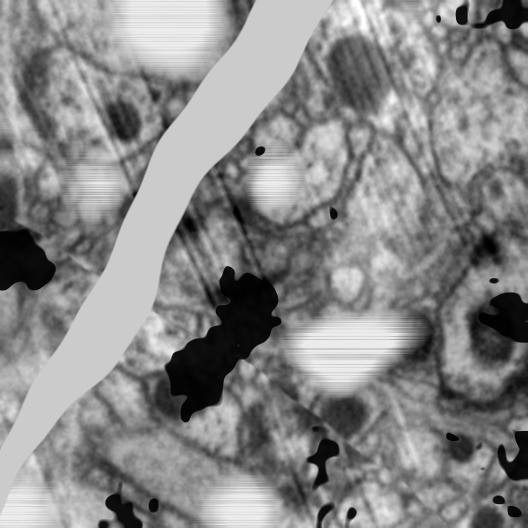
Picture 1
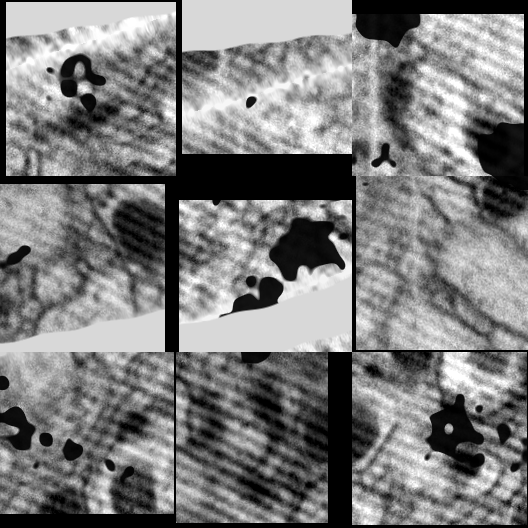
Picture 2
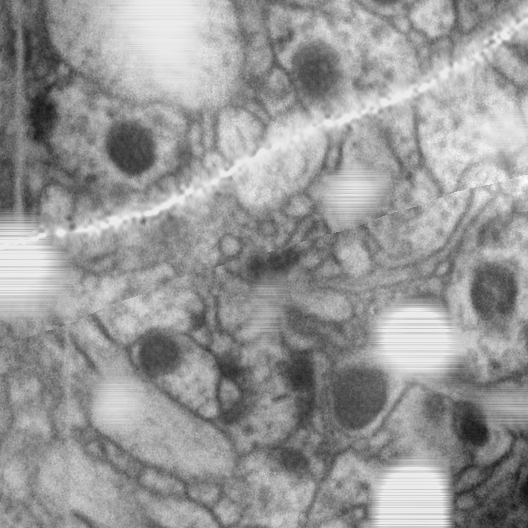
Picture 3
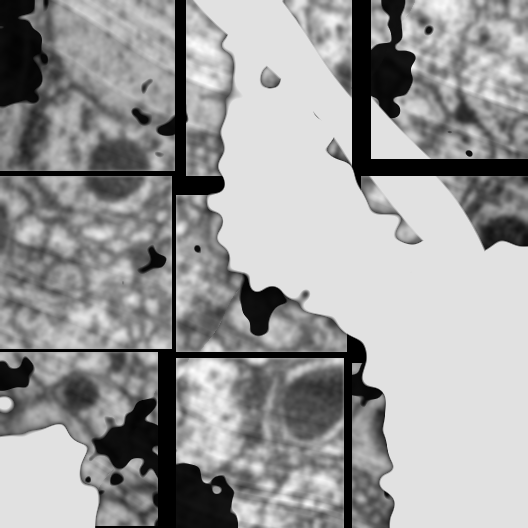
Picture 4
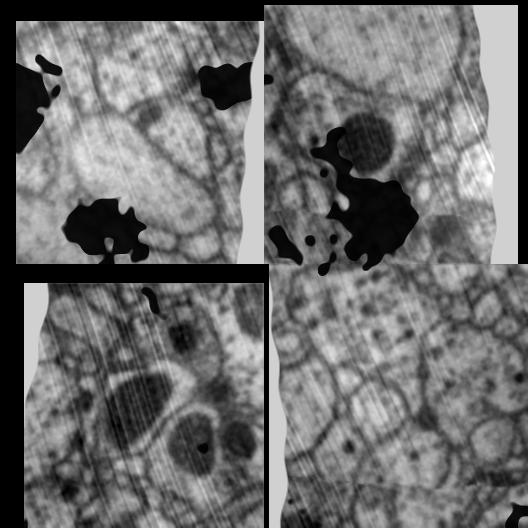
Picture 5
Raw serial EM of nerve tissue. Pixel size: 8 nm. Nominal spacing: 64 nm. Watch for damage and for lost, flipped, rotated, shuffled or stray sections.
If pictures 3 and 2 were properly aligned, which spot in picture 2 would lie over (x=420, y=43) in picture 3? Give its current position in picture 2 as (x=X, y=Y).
(x=255, y=218)

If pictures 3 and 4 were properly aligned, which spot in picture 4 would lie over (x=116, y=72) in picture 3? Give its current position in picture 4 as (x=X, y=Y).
(x=110, y=90)

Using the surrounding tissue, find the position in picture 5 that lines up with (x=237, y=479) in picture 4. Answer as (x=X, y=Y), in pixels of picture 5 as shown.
(x=60, y=484)

